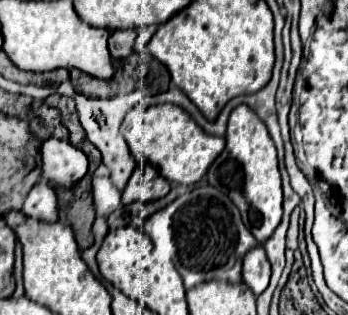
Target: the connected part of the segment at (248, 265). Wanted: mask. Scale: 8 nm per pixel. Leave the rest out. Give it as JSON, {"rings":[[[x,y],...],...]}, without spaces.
{"rings":[[[263,247],[251,249],[243,259],[243,283],[255,291],[255,295],[261,295],[269,285],[271,265],[267,263],[267,255],[263,255]]]}

